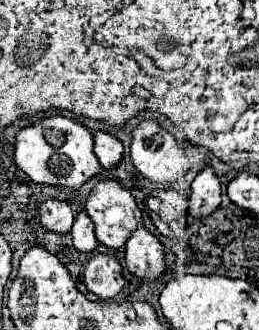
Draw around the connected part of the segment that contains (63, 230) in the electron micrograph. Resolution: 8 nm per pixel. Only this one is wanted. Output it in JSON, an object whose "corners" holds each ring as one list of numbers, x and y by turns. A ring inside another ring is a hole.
{"corners":[[56,199,44,201,38,209,38,215,40,215,42,227,48,231,54,231,58,235,66,235,74,221,70,205,66,201,56,201]]}

